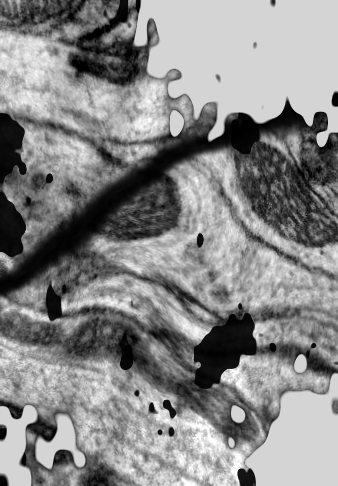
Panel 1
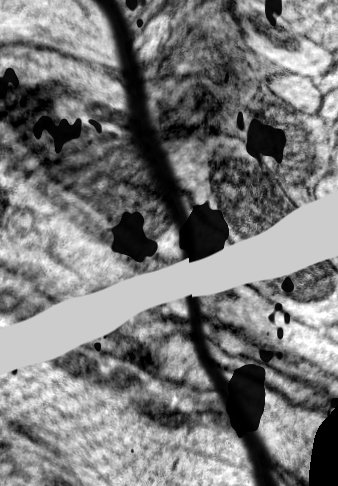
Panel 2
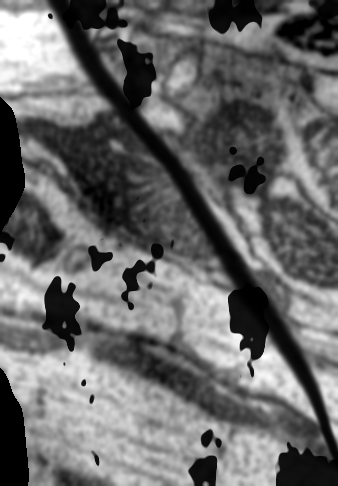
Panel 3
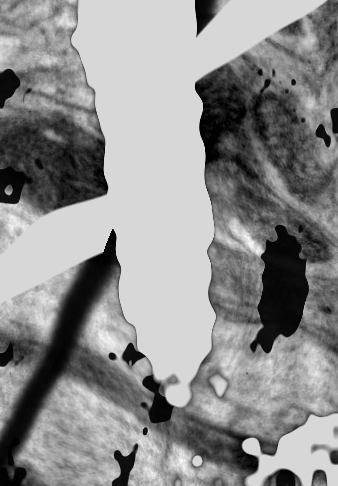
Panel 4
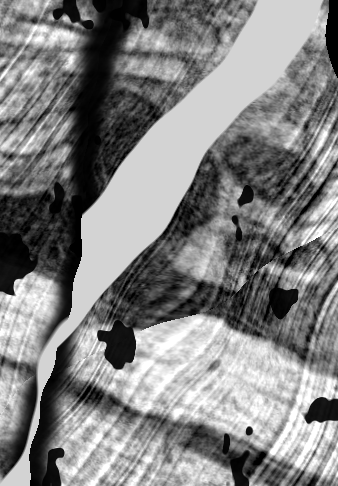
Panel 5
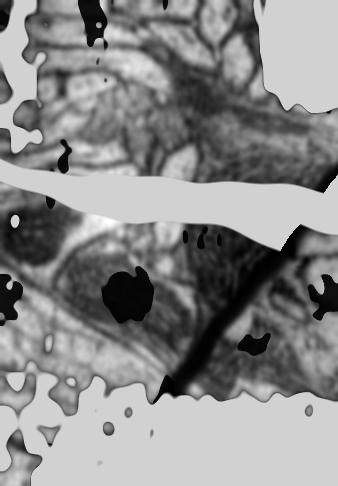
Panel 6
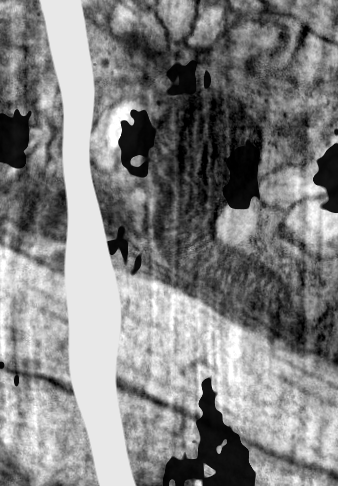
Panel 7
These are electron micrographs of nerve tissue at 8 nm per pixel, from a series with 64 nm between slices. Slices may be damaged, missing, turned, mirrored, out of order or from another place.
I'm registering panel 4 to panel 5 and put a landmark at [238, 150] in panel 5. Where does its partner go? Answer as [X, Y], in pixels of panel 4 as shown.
[266, 105]

